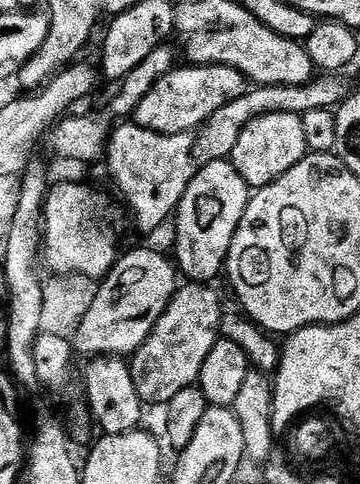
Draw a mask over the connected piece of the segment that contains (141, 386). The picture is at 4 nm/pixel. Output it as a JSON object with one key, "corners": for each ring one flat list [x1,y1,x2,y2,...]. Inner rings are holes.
{"corners":[[184,282,157,321,153,333,130,356,132,379,144,404,166,405,181,389,198,384,201,365,205,365,209,349,213,349,221,337,225,312,225,307,219,304,218,293,211,287,214,286,207,283]]}

